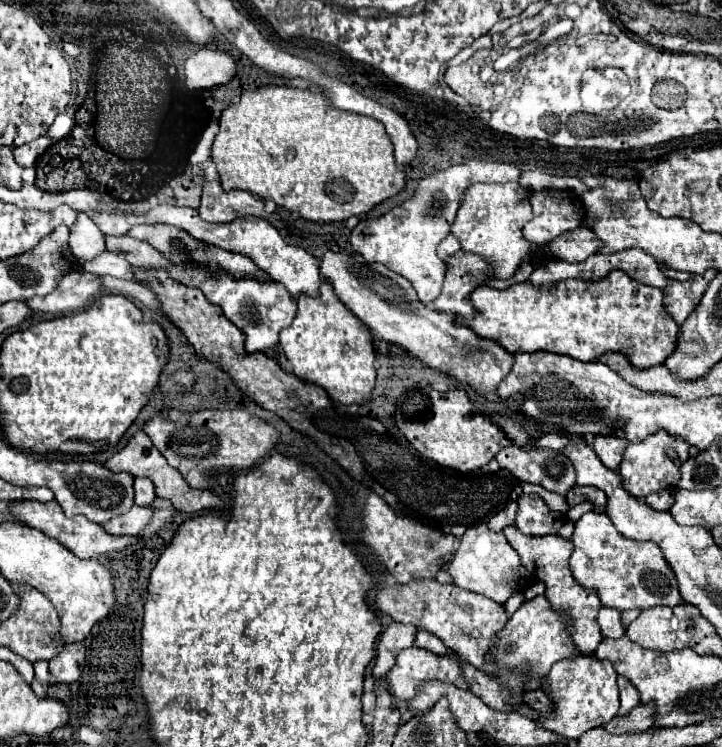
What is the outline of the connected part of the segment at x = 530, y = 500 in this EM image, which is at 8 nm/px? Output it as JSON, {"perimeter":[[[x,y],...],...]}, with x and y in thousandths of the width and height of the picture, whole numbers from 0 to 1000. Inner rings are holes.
{"perimeter":[[[722,663],[713,705],[727,716],[769,716],[785,697],[783,687],[763,684],[747,663]]]}

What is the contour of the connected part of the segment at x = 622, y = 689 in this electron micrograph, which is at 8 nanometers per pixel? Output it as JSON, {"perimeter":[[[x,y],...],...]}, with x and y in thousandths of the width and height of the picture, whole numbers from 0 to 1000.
{"perimeter":[[[855,906],[855,917],[857,917],[857,933],[860,933],[857,957],[866,957],[866,954],[871,954],[877,946],[885,944],[882,922],[877,922],[877,917],[871,917],[871,912],[868,912],[866,906]]]}

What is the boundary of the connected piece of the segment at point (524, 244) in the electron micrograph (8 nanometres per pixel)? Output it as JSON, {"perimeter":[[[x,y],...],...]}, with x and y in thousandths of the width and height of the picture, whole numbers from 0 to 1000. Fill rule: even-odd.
{"perimeter":[[[661,245],[647,253],[633,293],[625,301],[625,312],[636,320],[641,336],[663,341],[680,355],[683,373],[699,376],[719,363],[724,347],[735,333],[735,325],[722,312],[733,290],[735,290],[733,256],[724,253],[719,245],[694,245],[694,248]]]}

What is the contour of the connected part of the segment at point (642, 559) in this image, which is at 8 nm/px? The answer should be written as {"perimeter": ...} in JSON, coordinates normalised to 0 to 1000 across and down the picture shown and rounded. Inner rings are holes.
{"perimeter":[[[816,684],[796,700],[796,714],[791,719],[791,767],[796,778],[830,797],[835,813],[849,813],[855,818],[868,815],[899,815],[910,810],[935,813],[943,807],[940,780],[935,767],[927,762],[918,738],[904,724],[877,724],[860,716],[838,687]]]}

